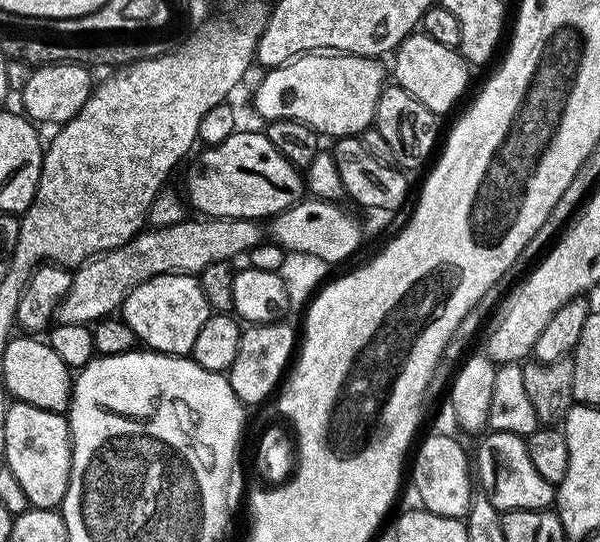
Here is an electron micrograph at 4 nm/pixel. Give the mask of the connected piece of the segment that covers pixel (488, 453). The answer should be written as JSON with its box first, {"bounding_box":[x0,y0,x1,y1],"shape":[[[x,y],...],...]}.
{"bounding_box":[475,429,555,513],"shape":[[[493,429],[484,436],[486,439],[477,447],[477,463],[475,459],[475,475],[481,478],[480,490],[502,513],[515,509],[552,508],[555,503],[554,484],[539,477],[535,465],[531,465],[531,457],[527,457],[525,439],[517,435],[520,434],[513,429]]]}

